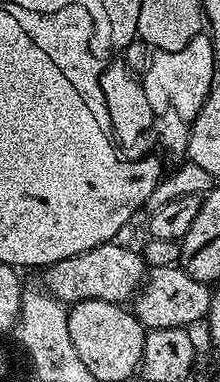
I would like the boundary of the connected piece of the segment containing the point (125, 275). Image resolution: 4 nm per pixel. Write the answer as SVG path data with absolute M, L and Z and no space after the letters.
M107 243L100 247L92 247L92 251L84 251L80 255L60 259L60 263L49 266L45 270L44 288L46 292L63 303L79 301L129 302L142 288L148 266L137 248L129 249L126 245L118 244Z

